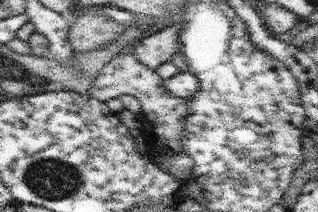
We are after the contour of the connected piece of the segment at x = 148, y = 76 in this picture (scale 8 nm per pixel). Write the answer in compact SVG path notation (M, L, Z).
M126 49L115 55L101 68L89 93L97 100L105 103L112 98L119 98L122 94L136 96L141 104L140 112L143 114L143 130L157 134L161 141L161 156L164 158L160 166L163 170L169 172L168 169L173 156L184 150L182 140L186 138L184 130L190 112L188 109L189 100L173 96L163 86L163 83L164 78L161 78L156 71L144 66L131 49Z

